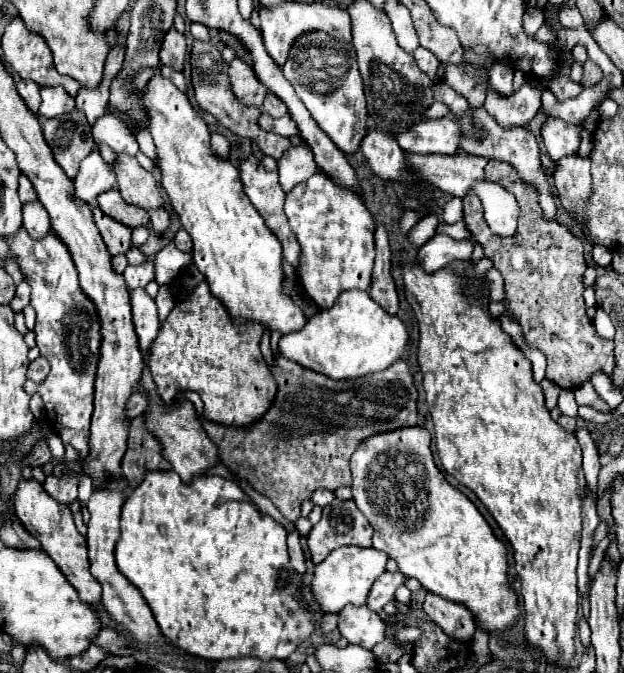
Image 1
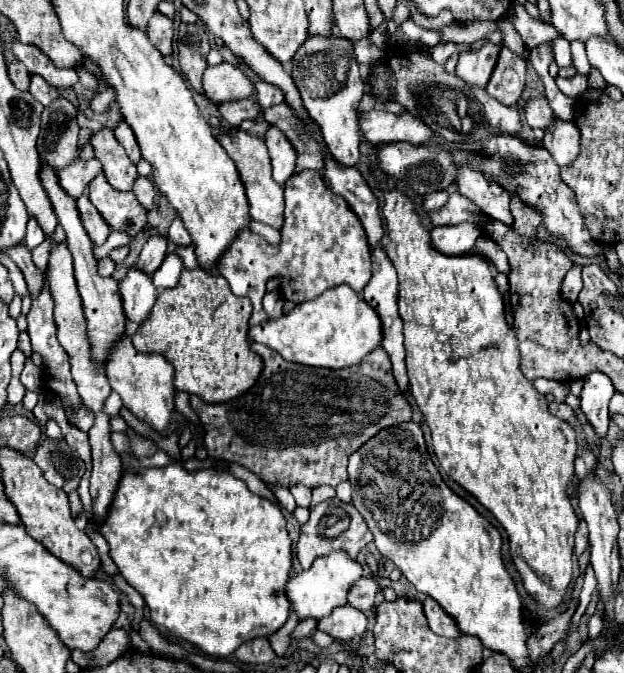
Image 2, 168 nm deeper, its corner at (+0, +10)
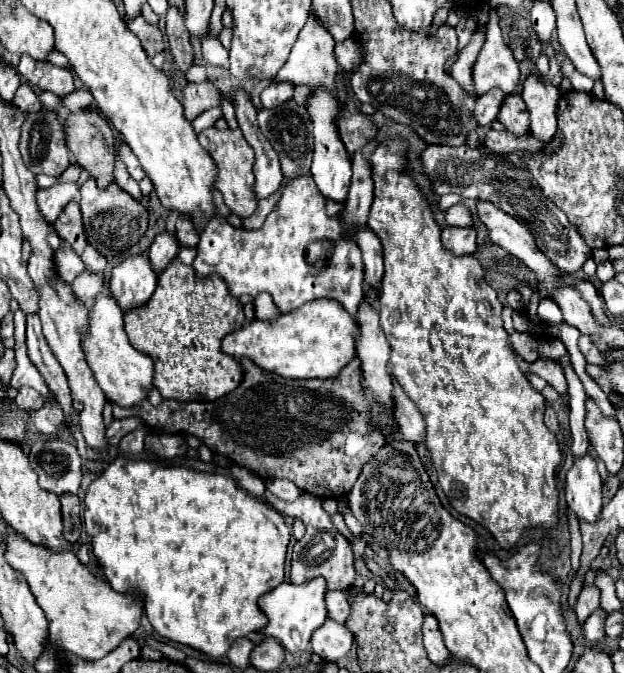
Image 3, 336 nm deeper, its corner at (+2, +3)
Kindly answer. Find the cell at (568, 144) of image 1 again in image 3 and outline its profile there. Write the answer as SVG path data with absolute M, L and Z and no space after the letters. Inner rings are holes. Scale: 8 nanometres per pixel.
M508 95L504 99L504 105L498 113L498 121L508 127L514 135L526 137L530 133L530 115L526 111L526 103L522 103L520 95Z

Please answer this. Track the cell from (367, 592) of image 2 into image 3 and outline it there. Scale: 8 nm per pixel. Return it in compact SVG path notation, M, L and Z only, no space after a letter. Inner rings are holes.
M328 591L326 593L326 605L328 605L328 617L338 621L338 623L346 623L348 615L350 615L350 593L344 591Z

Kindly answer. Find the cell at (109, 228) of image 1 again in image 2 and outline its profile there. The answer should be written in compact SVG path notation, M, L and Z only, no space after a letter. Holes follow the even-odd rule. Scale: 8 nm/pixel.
M82 194L82 196L76 200L76 208L78 208L82 226L84 226L86 234L90 236L92 244L94 244L94 246L104 244L106 238L108 238L108 234L110 234L110 228L108 228L108 224L104 224L104 220L100 220L100 214L96 212L96 208L92 208L92 202L88 200L86 194Z

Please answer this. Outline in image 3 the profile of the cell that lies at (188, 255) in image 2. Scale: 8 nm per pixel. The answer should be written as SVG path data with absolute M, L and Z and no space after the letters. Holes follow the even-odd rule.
M310 175L294 179L282 193L282 199L278 201L278 207L266 217L262 229L258 231L244 231L236 229L226 219L212 219L208 227L204 229L200 243L196 247L196 259L192 263L198 277L208 277L212 273L218 273L226 285L230 295L258 295L262 291L268 291L276 303L276 307L282 313L294 311L302 307L304 303L320 297L330 297L340 301L350 315L356 315L360 301L364 299L364 263L360 255L360 247L352 239L352 235L346 235L346 227L342 227L342 217L328 217L324 199L314 187L314 179ZM316 241L332 241L322 251L314 251Z

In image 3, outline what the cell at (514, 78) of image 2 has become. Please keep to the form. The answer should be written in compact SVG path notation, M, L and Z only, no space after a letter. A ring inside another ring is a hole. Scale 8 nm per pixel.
M492 89L486 95L480 95L476 101L476 109L474 109L476 121L480 125L490 125L498 117L498 111L502 107L502 99L506 99L506 93L500 89Z

